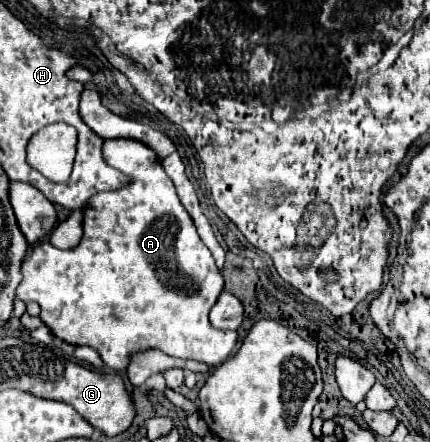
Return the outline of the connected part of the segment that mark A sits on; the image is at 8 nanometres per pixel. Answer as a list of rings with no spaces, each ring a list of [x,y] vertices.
[[[131,138],[105,140],[103,158],[110,166],[131,176],[133,184],[117,192],[99,192],[87,200],[83,210],[83,238],[75,248],[61,250],[41,240],[21,264],[23,278],[17,286],[17,298],[23,302],[35,300],[41,306],[39,318],[57,338],[73,346],[97,350],[103,364],[115,372],[125,372],[133,354],[151,348],[175,358],[191,358],[209,366],[219,366],[229,358],[237,342],[237,332],[217,330],[209,322],[209,310],[223,290],[223,276],[209,248],[201,242],[171,178],[165,174],[157,154]]]

